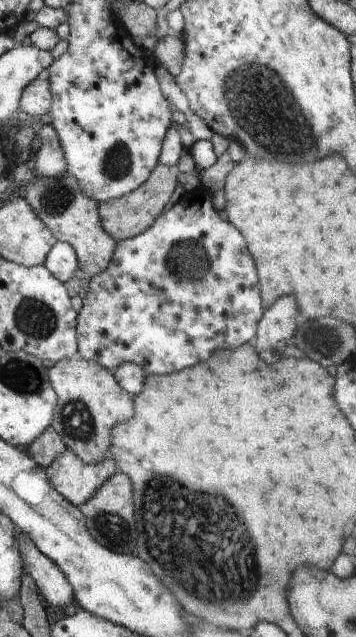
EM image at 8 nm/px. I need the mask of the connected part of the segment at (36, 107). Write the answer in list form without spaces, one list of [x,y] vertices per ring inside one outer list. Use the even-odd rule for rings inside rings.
[[[44,70],[24,91],[20,110],[32,116],[48,114],[52,102],[54,96],[50,87],[50,72]]]

